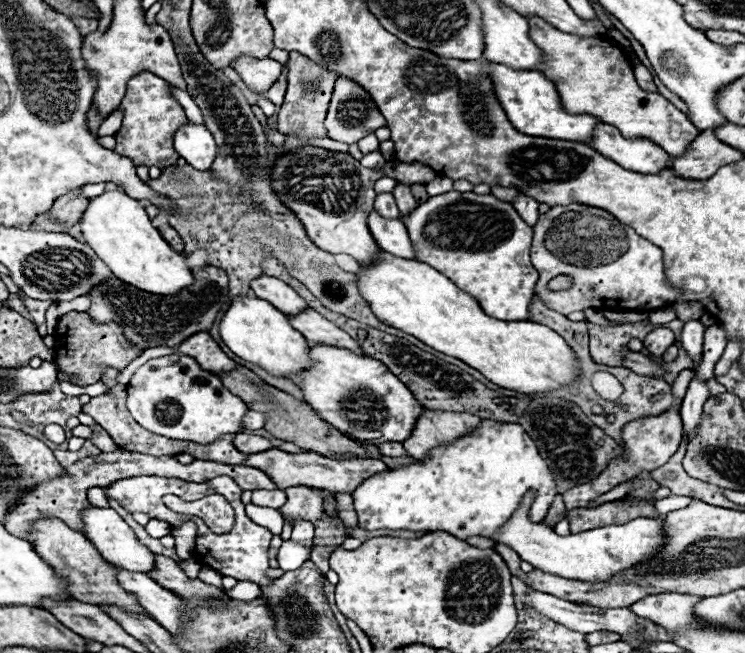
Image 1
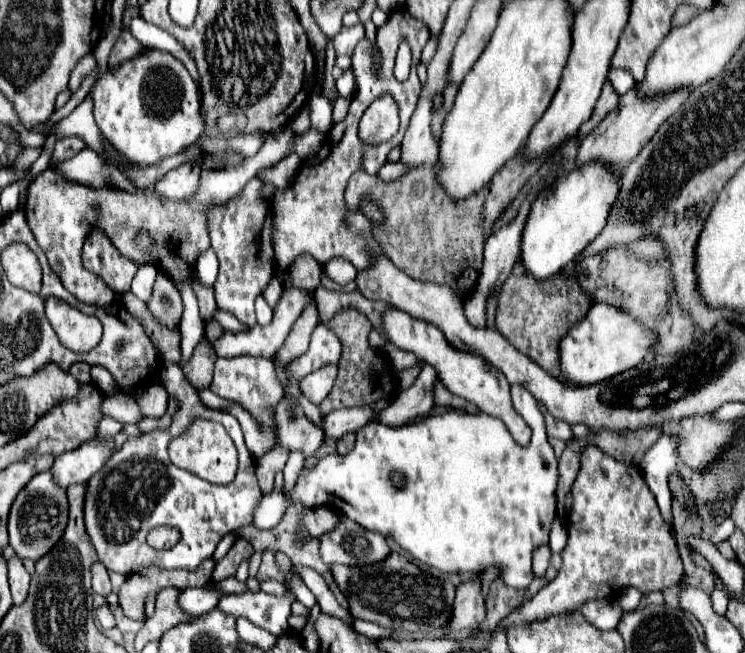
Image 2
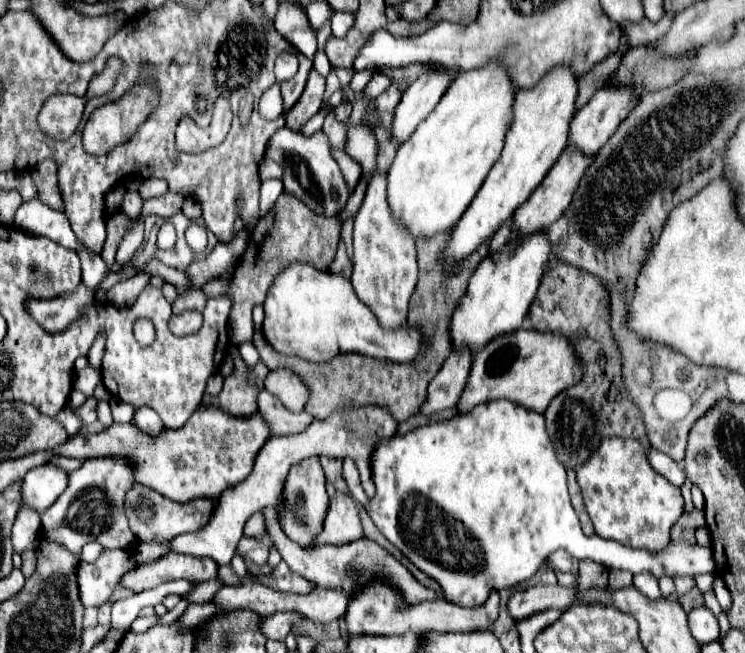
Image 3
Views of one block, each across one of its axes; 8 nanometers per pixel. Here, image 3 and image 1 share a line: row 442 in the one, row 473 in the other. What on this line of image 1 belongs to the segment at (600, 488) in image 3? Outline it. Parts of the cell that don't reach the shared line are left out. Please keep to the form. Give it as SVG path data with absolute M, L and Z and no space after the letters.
M682 370L678 374L678 378L672 384L672 394L676 396L676 404L672 408L668 408L668 412L654 416L652 420L642 418L642 420L632 420L622 428L622 454L608 464L608 470L604 470L596 480L588 482L588 484L580 484L576 488L570 488L568 492L564 492L564 504L566 508L590 508L590 504L596 500L596 496L602 496L604 492L612 490L614 486L640 476L642 472L648 470L656 470L662 464L666 464L666 460L678 450L678 444L682 440L682 420L680 420L680 404L684 398L684 392L690 384L694 376L694 370Z

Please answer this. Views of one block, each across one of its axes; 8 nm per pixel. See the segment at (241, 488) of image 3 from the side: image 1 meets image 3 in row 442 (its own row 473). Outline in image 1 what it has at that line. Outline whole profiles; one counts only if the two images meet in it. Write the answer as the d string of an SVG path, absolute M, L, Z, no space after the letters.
M270 448L266 452L250 454L244 464L252 464L252 468L262 468L262 472L268 472L272 480L276 480L278 488L290 488L290 486L312 486L320 490L330 492L354 492L356 486L360 486L366 478L386 472L388 466L382 460L332 460L326 456L320 456L316 452L302 452L302 454L288 454L280 448Z

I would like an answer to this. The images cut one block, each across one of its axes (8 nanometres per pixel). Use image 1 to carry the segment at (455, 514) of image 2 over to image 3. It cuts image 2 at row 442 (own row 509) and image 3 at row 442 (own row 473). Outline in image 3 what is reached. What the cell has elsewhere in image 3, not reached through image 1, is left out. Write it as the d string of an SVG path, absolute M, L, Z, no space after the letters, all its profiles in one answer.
M494 400L488 404L480 404L476 406L470 414L458 414L450 420L438 422L438 424L430 424L430 426L422 426L406 436L394 436L390 440L384 440L378 444L378 448L372 454L372 472L374 472L374 482L376 482L376 494L370 500L370 504L366 506L370 518L374 520L374 524L378 526L378 530L416 566L420 568L426 576L434 578L442 590L448 602L456 604L456 606L482 606L488 596L492 594L492 590L504 590L504 588L512 588L524 580L528 580L532 574L536 574L536 570L542 566L542 562L546 560L546 556L558 548L566 548L572 556L576 556L578 560L582 558L592 558L600 564L604 564L606 568L620 568L620 570L630 570L632 574L638 572L652 572L656 578L660 578L662 574L668 576L680 576L680 574L702 574L702 572L714 572L714 558L712 558L712 550L710 548L702 548L702 546L688 546L682 542L670 542L670 546L662 552L662 554L652 554L648 550L636 550L636 548L628 548L624 544L616 544L614 540L604 540L602 536L584 536L578 516L570 504L570 496L568 496L568 486L566 486L566 470L560 464L554 446L546 434L544 428L544 416L538 412L528 412L526 408L520 408L518 404L512 404L510 400Z

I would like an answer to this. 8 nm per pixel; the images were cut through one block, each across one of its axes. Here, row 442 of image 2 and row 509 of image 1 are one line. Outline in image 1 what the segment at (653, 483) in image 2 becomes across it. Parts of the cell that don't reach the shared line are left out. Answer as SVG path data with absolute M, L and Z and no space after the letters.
M668 496L668 498L662 498L662 500L658 500L658 502L654 502L656 504L656 512L660 514L660 516L664 516L664 512L672 512L672 510L676 510L676 508L684 508L686 504L690 504L692 502L692 498L684 498L684 496Z

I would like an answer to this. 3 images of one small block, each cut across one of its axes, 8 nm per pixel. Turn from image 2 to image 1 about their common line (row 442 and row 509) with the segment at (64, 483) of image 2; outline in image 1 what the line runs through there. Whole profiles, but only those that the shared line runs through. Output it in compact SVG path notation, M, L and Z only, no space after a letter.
M88 506L82 512L82 522L84 522L84 532L82 534L96 546L96 550L104 556L104 560L114 564L116 568L128 568L132 572L148 572L148 570L152 570L152 566L154 566L152 552L138 542L132 528L118 516L118 512L114 508Z

